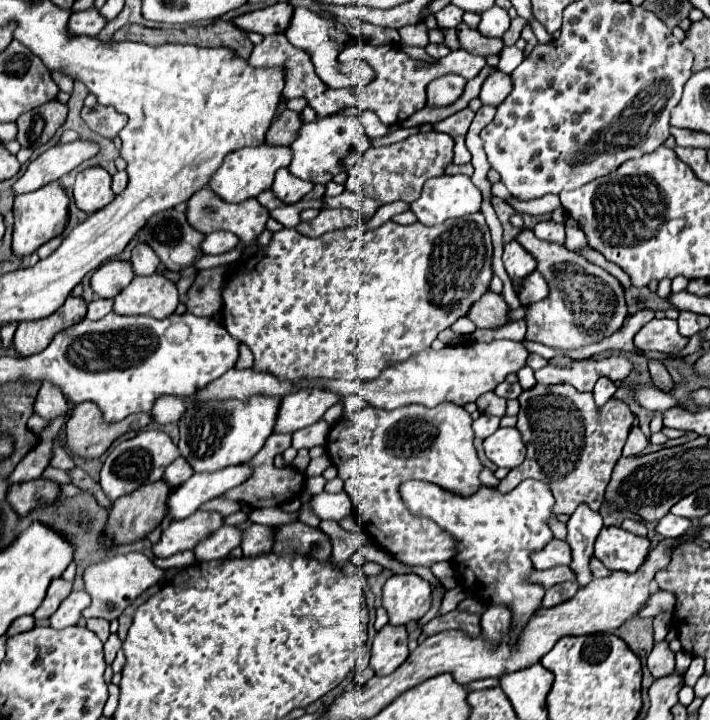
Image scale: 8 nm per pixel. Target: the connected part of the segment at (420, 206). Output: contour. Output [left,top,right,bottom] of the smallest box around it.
[411,175,481,225]

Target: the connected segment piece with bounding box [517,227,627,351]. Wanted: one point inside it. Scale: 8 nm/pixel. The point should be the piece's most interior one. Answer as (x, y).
(585, 304)

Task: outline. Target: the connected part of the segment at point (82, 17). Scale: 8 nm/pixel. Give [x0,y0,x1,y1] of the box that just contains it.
[69,7,107,37]

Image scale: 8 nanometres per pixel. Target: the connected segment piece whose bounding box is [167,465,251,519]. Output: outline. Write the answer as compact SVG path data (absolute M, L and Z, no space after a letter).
M247 465L225 467L213 475L195 473L183 485L175 487L167 497L167 515L173 519L185 519L193 515L209 499L221 497L225 491L241 485L251 475Z

